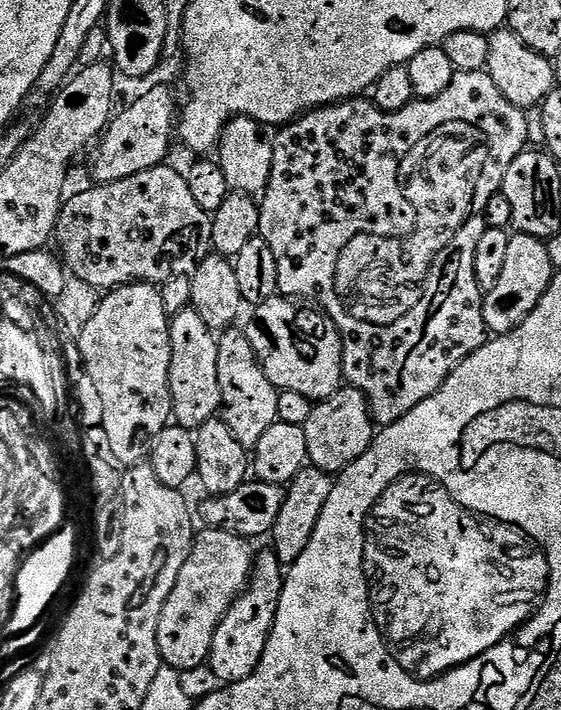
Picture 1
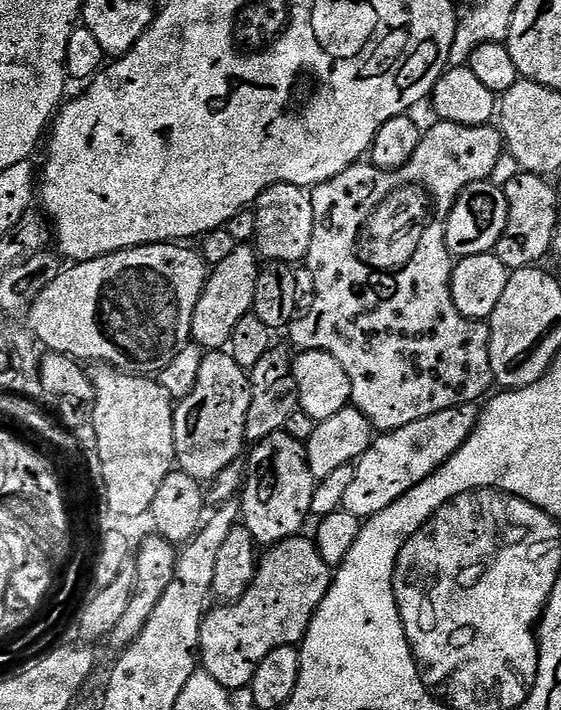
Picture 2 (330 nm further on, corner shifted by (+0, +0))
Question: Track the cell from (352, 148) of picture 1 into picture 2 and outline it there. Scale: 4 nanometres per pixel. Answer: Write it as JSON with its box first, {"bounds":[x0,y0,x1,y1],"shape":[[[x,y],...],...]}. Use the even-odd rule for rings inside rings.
{"bounds":[290,122,506,434],"shape":[[[443,122],[433,123],[433,128],[423,133],[418,142],[418,150],[414,150],[414,158],[410,158],[410,162],[406,162],[406,166],[401,168],[395,168],[392,172],[387,172],[381,168],[377,168],[375,164],[371,162],[361,162],[359,164],[352,164],[346,170],[342,170],[342,174],[338,174],[334,178],[330,178],[326,182],[316,185],[311,189],[310,195],[312,198],[312,205],[314,206],[314,238],[310,238],[310,250],[308,251],[308,258],[306,261],[306,267],[308,272],[312,275],[312,288],[316,291],[316,297],[312,300],[312,305],[308,308],[308,313],[297,315],[296,319],[292,321],[290,325],[290,333],[292,332],[292,340],[297,344],[297,349],[309,352],[310,350],[322,350],[323,352],[329,352],[334,354],[334,358],[338,358],[338,362],[342,362],[342,366],[346,370],[346,374],[350,378],[352,383],[352,398],[351,403],[362,414],[366,414],[366,418],[373,426],[373,429],[377,433],[383,434],[385,432],[393,432],[398,430],[402,426],[410,426],[410,422],[418,422],[418,418],[430,418],[430,414],[438,414],[438,410],[450,410],[451,408],[457,408],[459,404],[476,404],[479,401],[479,396],[487,390],[488,387],[493,387],[494,381],[492,378],[492,371],[490,370],[490,350],[488,349],[488,325],[487,323],[478,320],[468,320],[462,314],[458,314],[458,306],[454,306],[454,298],[452,297],[452,266],[454,263],[454,257],[448,253],[448,247],[446,246],[446,222],[448,221],[448,215],[450,210],[454,206],[454,202],[458,198],[458,194],[462,194],[464,187],[458,186],[456,180],[452,180],[456,174],[450,174],[452,170],[486,170],[488,177],[491,177],[494,166],[498,162],[498,158],[505,155],[506,149],[504,147],[504,137],[500,134],[499,127],[489,126],[483,124],[475,128],[474,126],[458,126],[457,124],[445,124]]]}

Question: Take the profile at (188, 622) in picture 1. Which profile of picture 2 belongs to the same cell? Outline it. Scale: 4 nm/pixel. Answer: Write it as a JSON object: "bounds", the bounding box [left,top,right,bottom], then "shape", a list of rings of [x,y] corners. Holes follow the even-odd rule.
{"bounds":[198,534,334,690],"shape":[[[301,534],[299,536],[291,536],[290,539],[282,541],[281,544],[271,545],[267,549],[268,552],[259,557],[256,566],[256,577],[252,580],[252,585],[246,590],[246,594],[242,594],[242,598],[231,602],[221,603],[220,608],[213,607],[211,611],[205,615],[202,622],[202,630],[200,631],[200,654],[198,657],[199,663],[202,665],[203,671],[210,674],[210,678],[214,678],[223,688],[229,690],[233,688],[247,688],[252,683],[254,674],[258,670],[258,666],[262,662],[262,658],[266,658],[266,654],[270,654],[270,650],[278,650],[278,646],[296,646],[303,641],[305,634],[308,632],[308,627],[312,621],[312,615],[318,610],[318,606],[322,602],[322,598],[326,598],[328,593],[328,587],[332,584],[332,578],[334,575],[333,569],[322,558],[322,554],[316,548],[315,539],[309,538],[307,535]]]}

